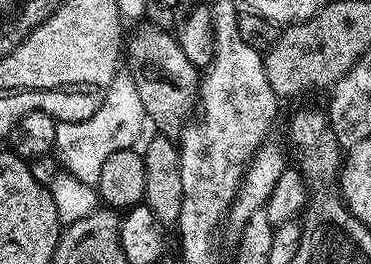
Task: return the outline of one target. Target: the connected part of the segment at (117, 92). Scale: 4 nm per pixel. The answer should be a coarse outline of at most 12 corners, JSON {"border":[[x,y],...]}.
{"border":[[131,76],[80,123],[56,122],[62,170],[98,184],[148,122]]}

